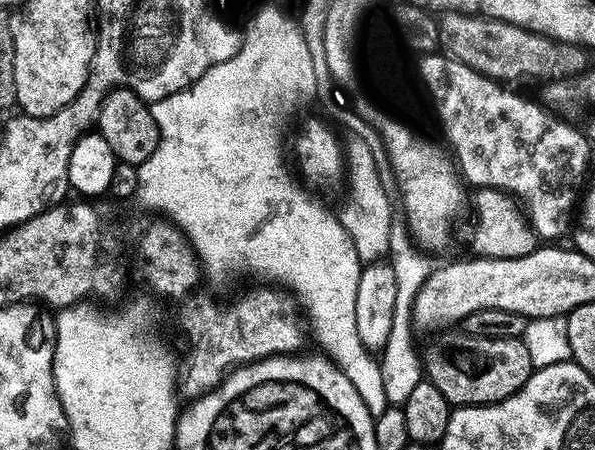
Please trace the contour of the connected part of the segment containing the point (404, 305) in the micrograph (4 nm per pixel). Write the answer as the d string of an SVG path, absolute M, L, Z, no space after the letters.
M395 223L392 227L388 256L392 273L395 274L395 313L392 314L391 334L387 339L387 345L380 352L378 363L382 374L383 393L391 405L403 405L415 389L415 385L423 379L421 357L413 347L413 303L433 265L428 261L430 258L413 243L408 228L401 223Z

